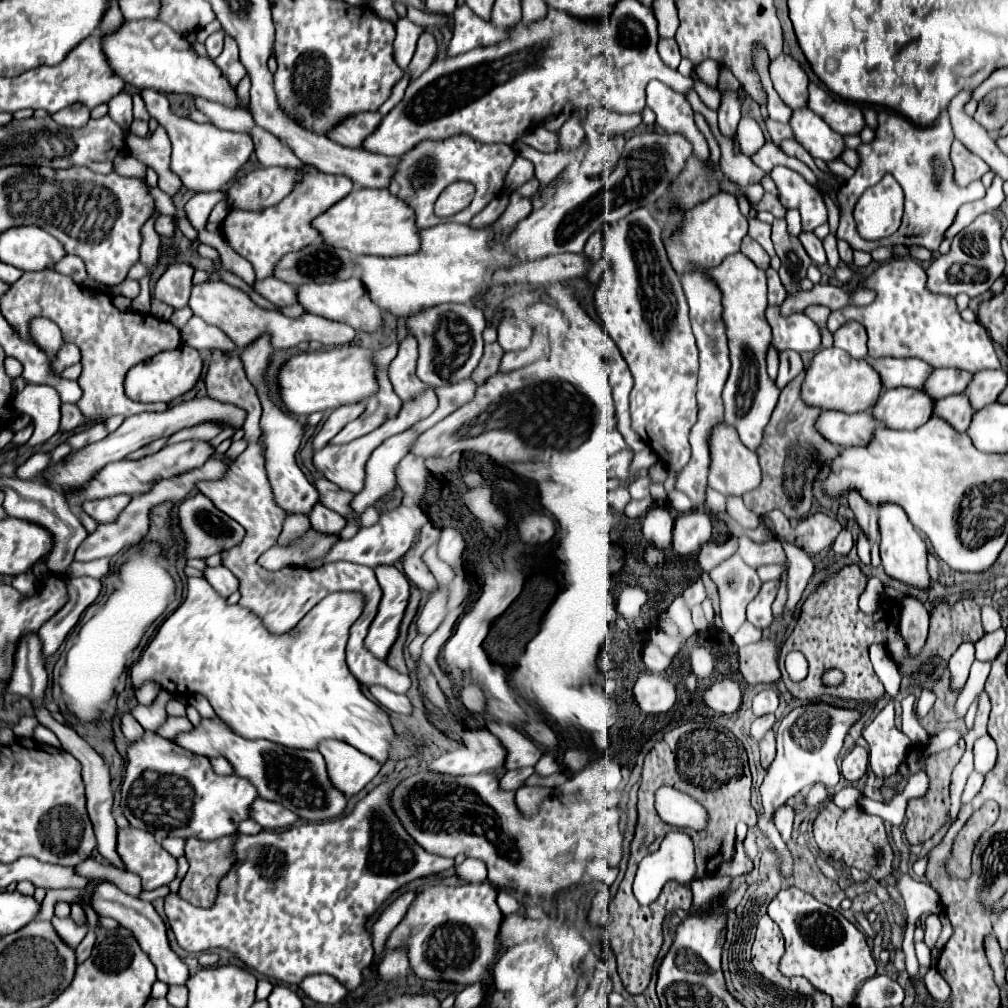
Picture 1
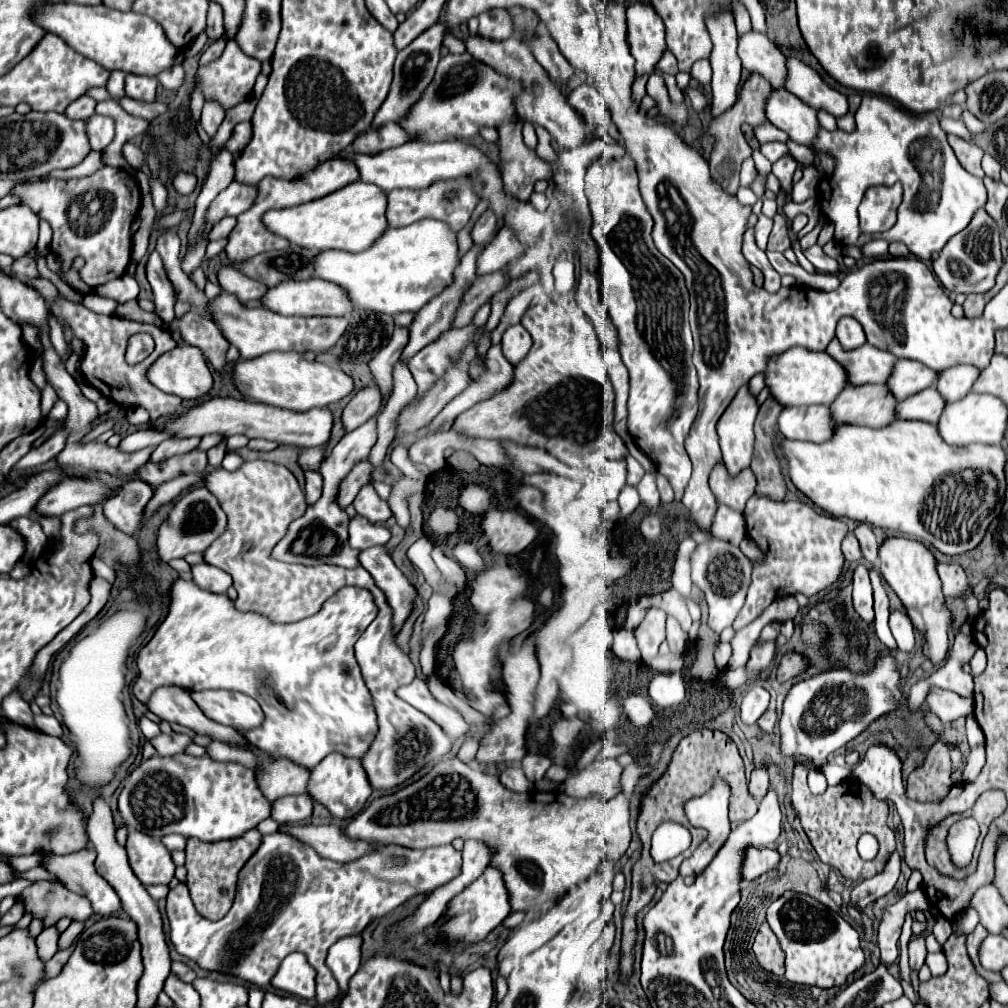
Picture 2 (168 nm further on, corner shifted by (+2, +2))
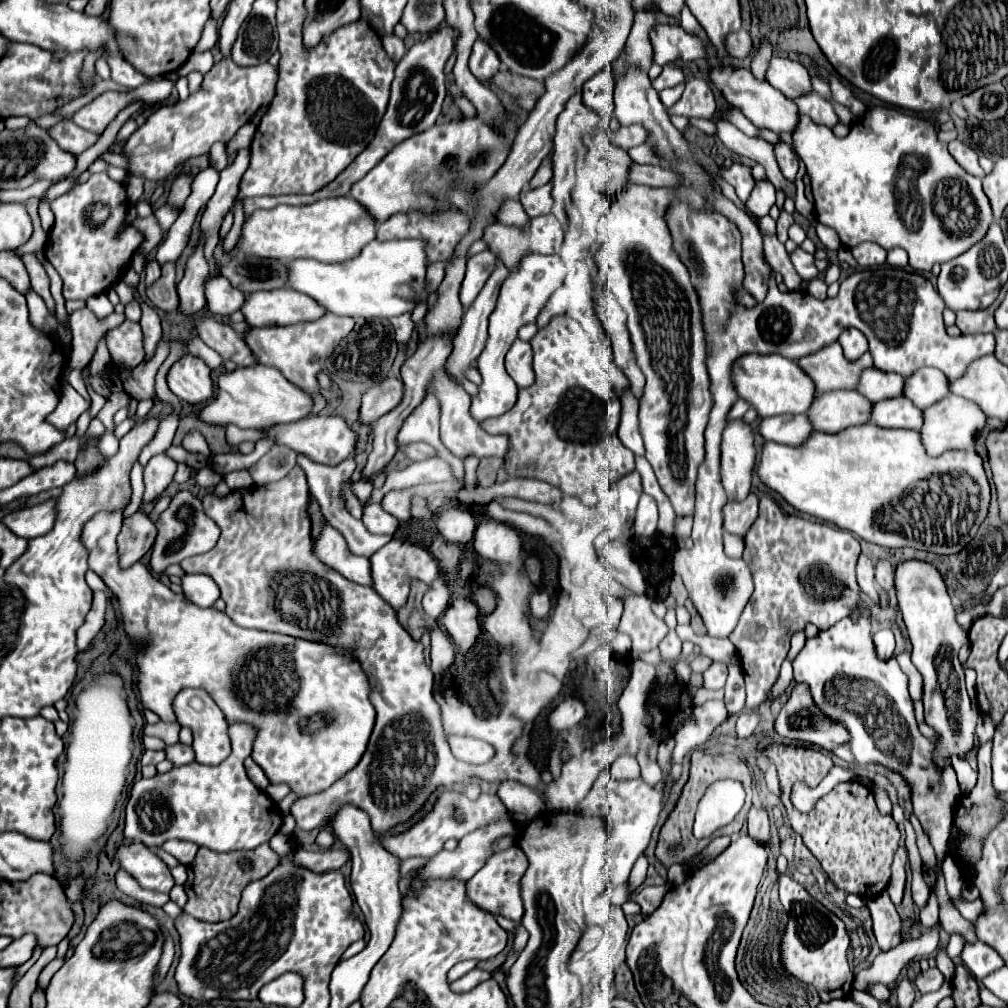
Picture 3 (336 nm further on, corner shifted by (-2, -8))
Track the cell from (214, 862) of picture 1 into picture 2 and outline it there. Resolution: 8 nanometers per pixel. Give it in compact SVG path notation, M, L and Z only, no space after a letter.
M248 830L238 838L232 840L220 840L220 842L202 842L196 838L188 838L186 844L186 870L188 870L188 880L186 886L190 890L192 902L196 910L210 920L220 920L226 916L234 902L234 890L236 890L236 880L240 868L246 864L250 854L256 852L256 846L260 846L260 832L258 830Z

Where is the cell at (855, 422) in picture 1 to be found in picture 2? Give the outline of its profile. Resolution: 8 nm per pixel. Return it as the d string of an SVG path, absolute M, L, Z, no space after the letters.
M802 406L786 408L778 418L780 432L788 440L824 442L834 436L836 422L828 406Z

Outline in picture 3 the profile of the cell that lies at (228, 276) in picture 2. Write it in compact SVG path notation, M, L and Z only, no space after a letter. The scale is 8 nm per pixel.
M210 276L204 282L206 310L212 316L226 316L240 310L244 294L238 288L232 288L224 276Z

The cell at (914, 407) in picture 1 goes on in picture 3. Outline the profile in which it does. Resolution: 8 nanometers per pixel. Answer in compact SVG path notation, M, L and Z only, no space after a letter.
M834 390L834 392L824 392L824 394L816 392L806 416L814 430L836 434L844 428L868 422L868 404L870 400L864 400L864 396L860 396L856 390Z

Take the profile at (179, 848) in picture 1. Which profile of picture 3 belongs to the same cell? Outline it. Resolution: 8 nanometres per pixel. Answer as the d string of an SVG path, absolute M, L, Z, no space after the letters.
M168 840L162 844L162 848L166 852L170 852L180 864L186 864L186 866L194 860L194 856L198 852L198 846L188 842L188 840Z

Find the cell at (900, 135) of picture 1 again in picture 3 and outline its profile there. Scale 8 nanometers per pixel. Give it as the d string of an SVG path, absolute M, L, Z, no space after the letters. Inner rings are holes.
M874 106L870 108L862 120L856 120L850 128L850 134L846 138L836 138L828 126L816 124L810 120L810 116L800 114L798 124L792 132L792 142L796 152L800 154L802 162L806 164L806 170L812 178L812 192L814 192L814 206L816 206L816 218L822 224L828 224L836 228L842 246L854 248L860 242L874 242L882 246L884 250L892 250L896 246L904 248L908 252L908 264L914 270L928 272L936 262L948 262L966 250L970 250L974 244L978 244L990 224L994 222L990 202L982 190L980 178L968 174L946 150L946 144L942 144L936 138L936 126L930 120L922 120L916 116L902 114L894 108ZM936 192L942 192L946 200L950 200L952 208L960 204L960 200L972 200L974 208L978 210L972 214L972 230L950 234L944 228L944 220L940 214L936 214L934 198Z

